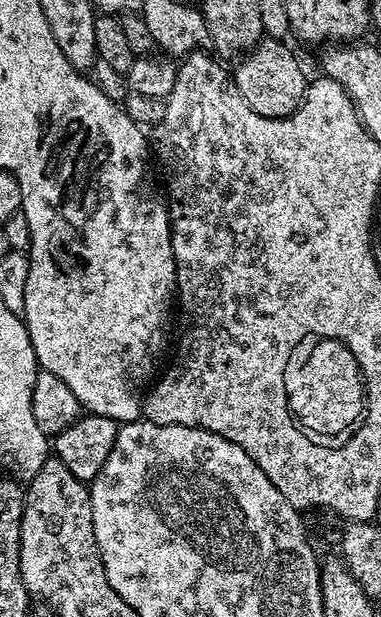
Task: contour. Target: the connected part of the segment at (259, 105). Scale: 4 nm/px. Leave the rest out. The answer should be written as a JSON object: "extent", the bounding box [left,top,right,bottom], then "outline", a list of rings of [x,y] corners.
{"extent":[232,39,308,118],"outline":[[[273,39],[267,40],[257,46],[253,55],[246,63],[238,69],[234,69],[232,76],[237,85],[237,89],[244,96],[244,99],[250,107],[258,115],[264,115],[268,118],[286,118],[293,115],[305,100],[306,91],[308,88],[308,77],[305,77],[303,69],[300,67],[299,61],[295,55],[288,49],[290,48],[283,42],[275,41]]]}

